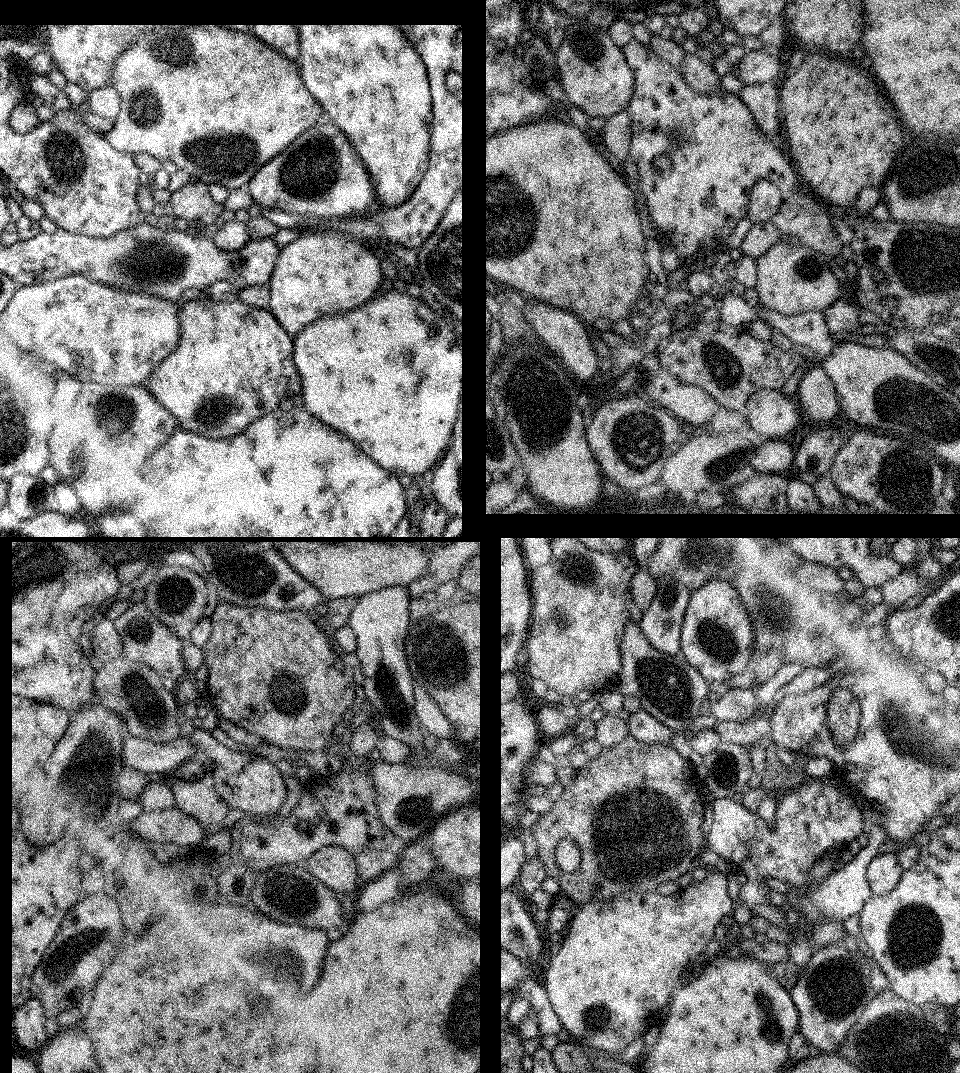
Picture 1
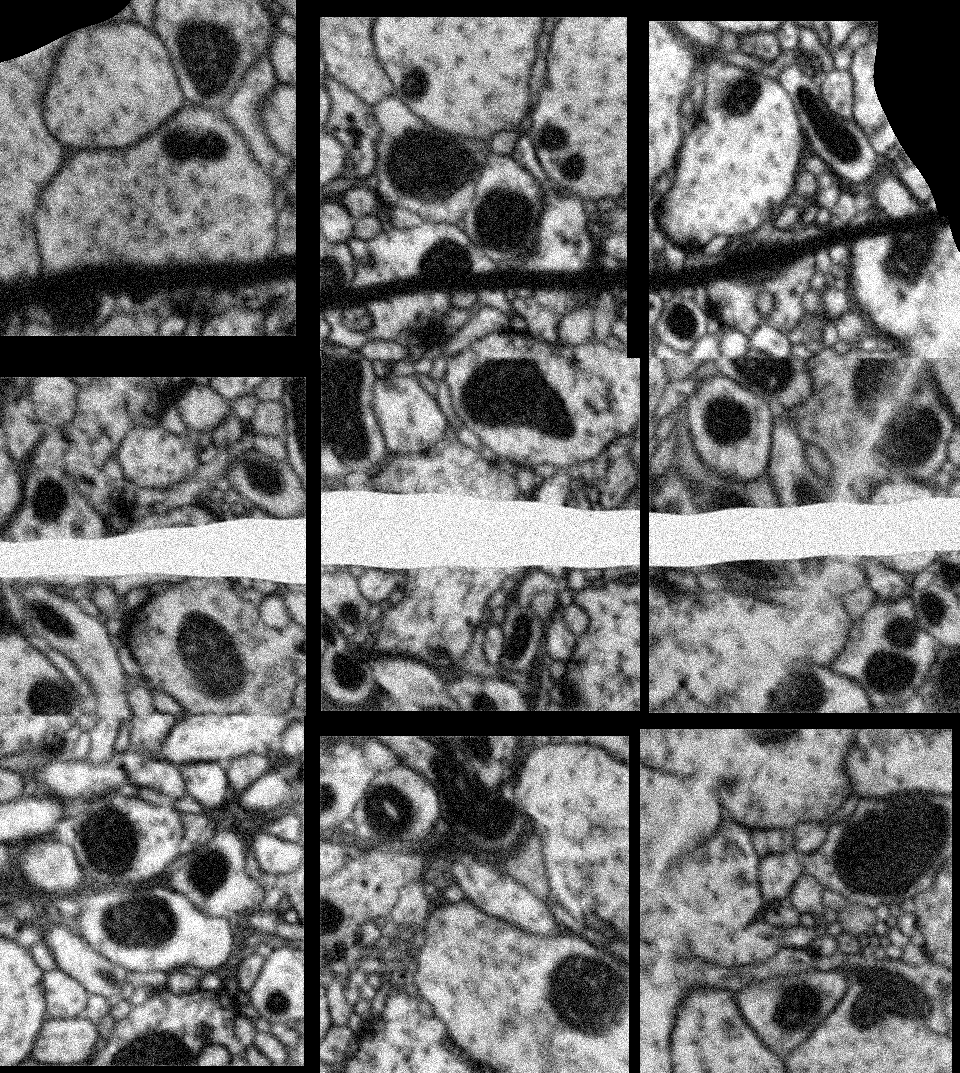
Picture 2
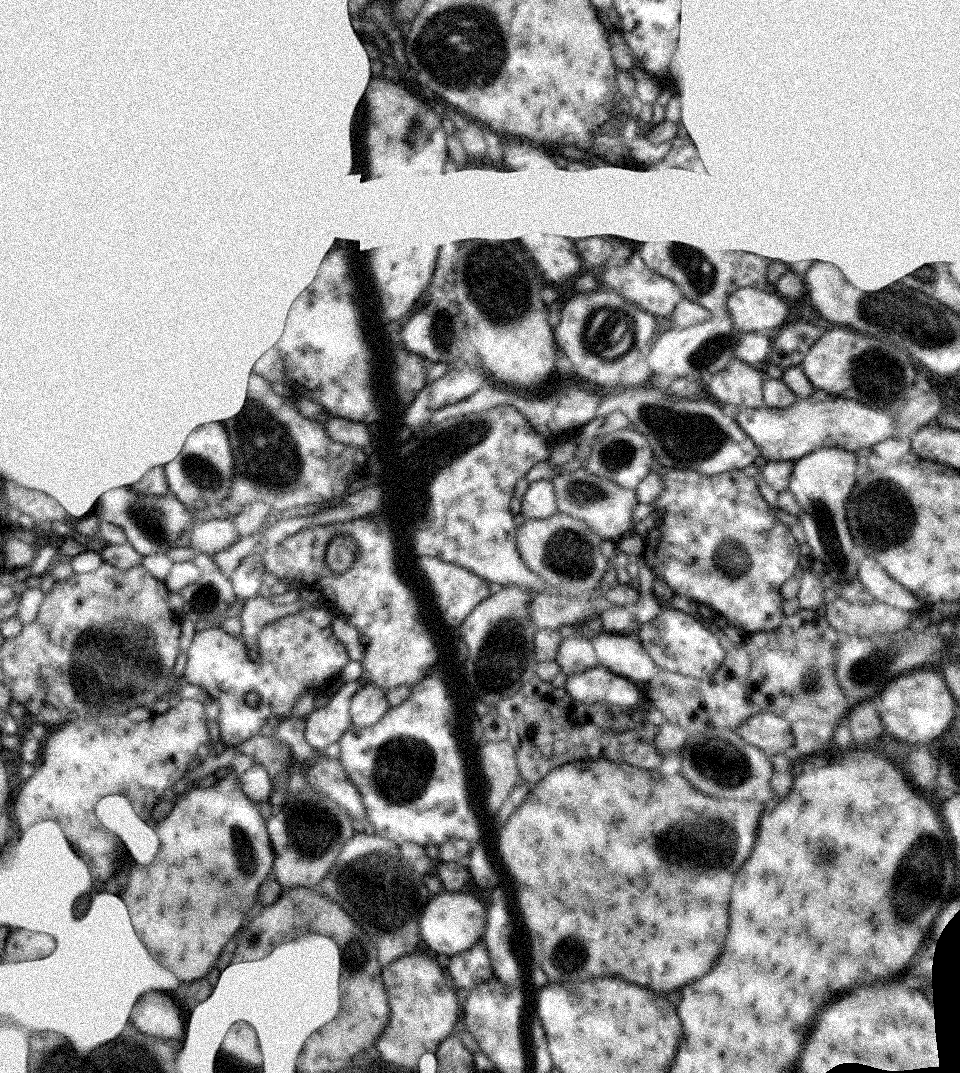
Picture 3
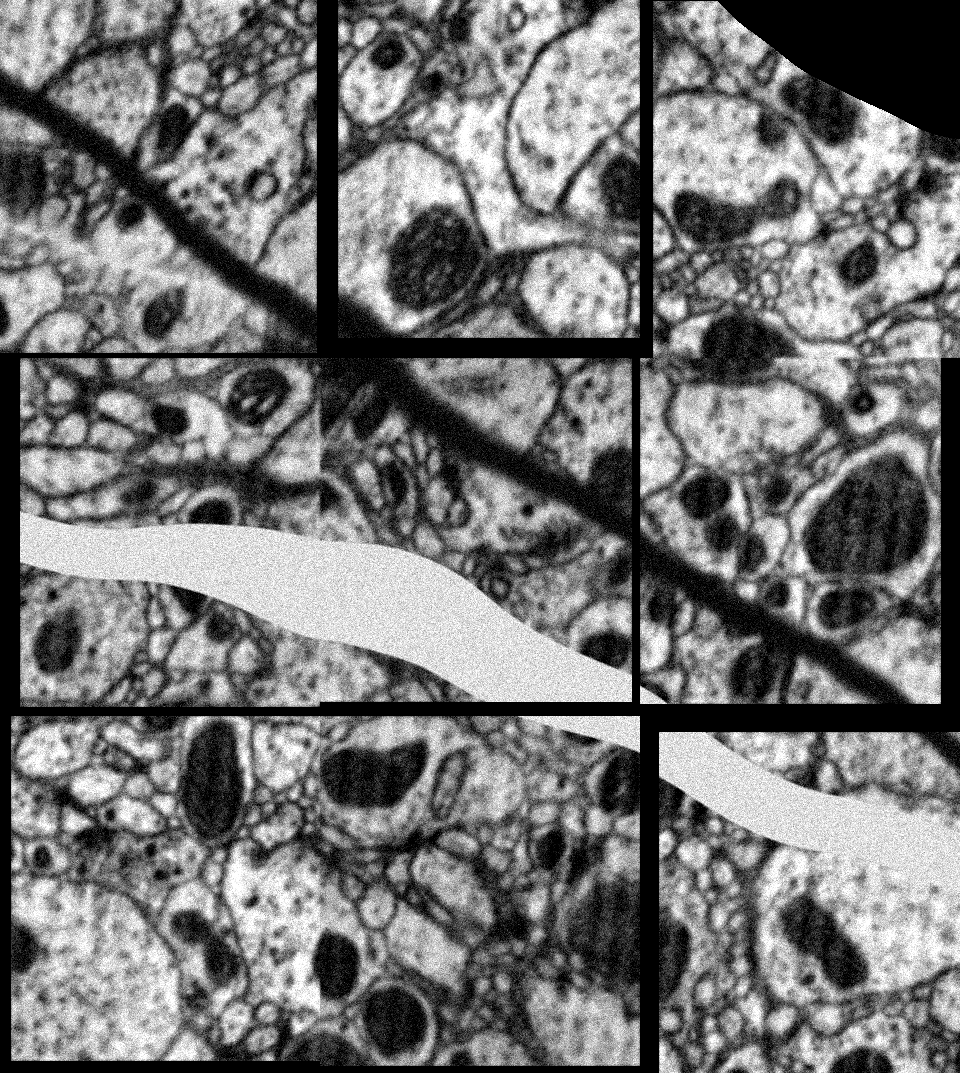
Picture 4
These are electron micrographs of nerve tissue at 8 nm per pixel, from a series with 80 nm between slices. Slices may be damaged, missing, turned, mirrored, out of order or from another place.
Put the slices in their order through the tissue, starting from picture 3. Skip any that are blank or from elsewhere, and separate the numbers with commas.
3, 1, 4, 2

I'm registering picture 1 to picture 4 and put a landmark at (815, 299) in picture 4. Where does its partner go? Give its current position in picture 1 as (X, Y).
(94, 198)

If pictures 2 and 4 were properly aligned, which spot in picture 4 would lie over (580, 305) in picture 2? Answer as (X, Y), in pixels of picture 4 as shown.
(469, 866)

